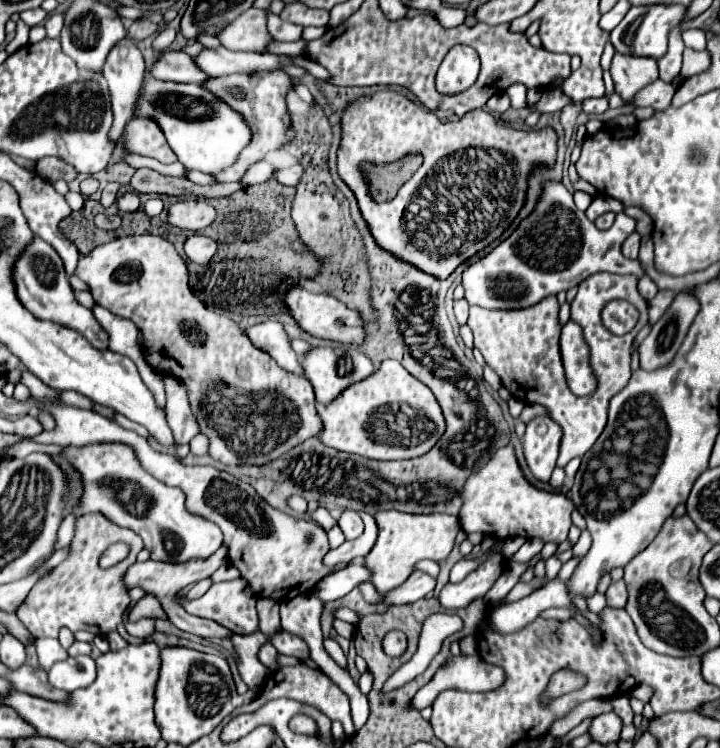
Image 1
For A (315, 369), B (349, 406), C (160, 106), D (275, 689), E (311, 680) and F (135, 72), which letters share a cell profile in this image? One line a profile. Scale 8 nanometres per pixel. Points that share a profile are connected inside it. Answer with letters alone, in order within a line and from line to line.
A
B
C
D E
F

